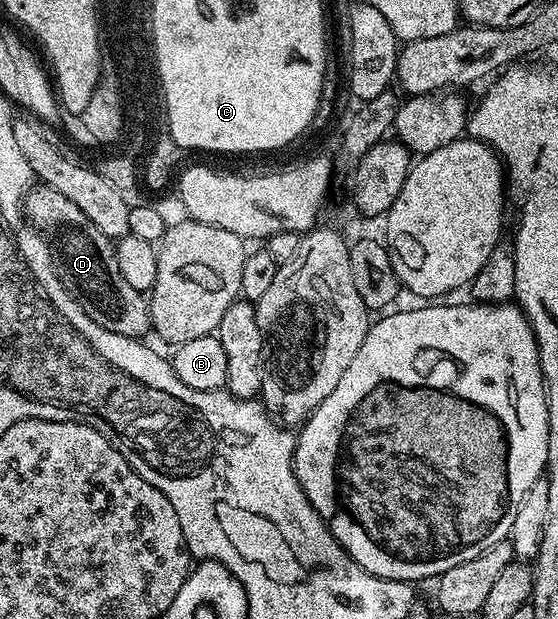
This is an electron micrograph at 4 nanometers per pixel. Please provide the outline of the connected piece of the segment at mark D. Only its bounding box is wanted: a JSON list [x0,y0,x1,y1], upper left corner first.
[25,184,151,338]

